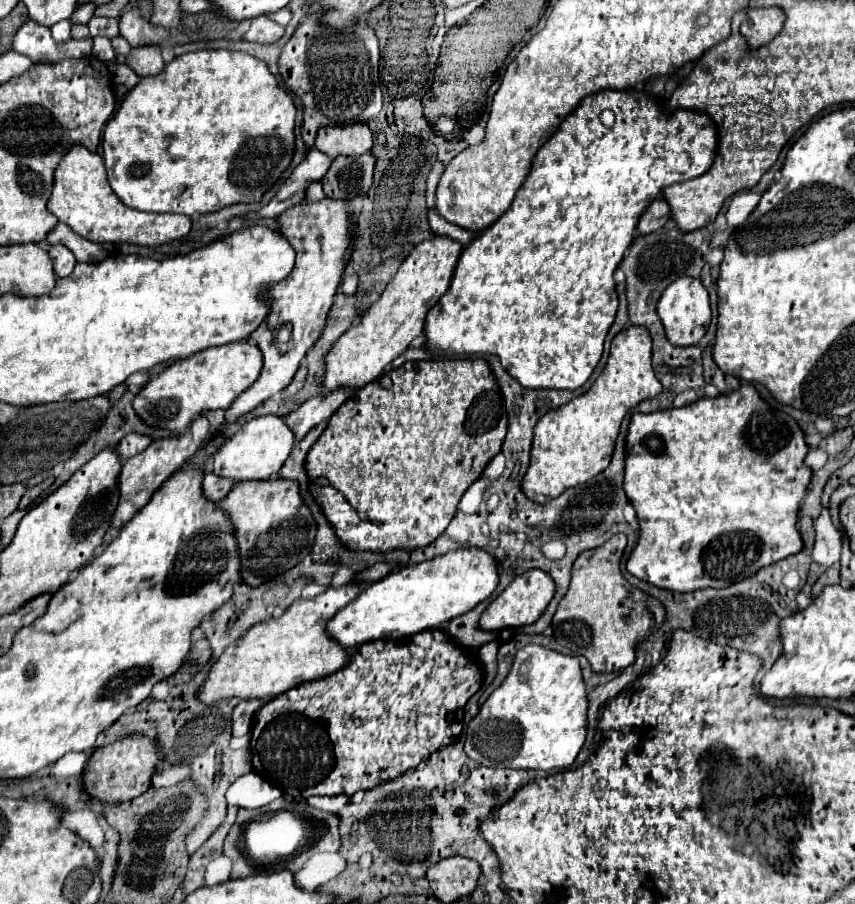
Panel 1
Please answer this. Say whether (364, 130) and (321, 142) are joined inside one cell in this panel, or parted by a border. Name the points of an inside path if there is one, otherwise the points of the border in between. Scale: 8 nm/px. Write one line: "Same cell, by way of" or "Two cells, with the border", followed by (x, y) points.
Same cell, by way of (345, 141)

